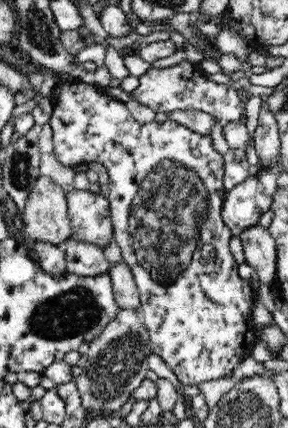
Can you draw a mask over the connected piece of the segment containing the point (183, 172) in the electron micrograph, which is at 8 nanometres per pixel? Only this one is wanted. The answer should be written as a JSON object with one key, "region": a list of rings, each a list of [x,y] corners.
{"region":[[[70,76],[63,87],[56,88],[52,92],[52,114],[48,120],[52,128],[53,152],[61,164],[73,167],[80,164],[88,165],[98,162],[107,169],[109,175],[109,194],[111,218],[114,228],[113,240],[119,245],[122,259],[129,265],[134,276],[140,294],[139,317],[143,319],[143,325],[147,327],[150,334],[150,345],[152,351],[163,359],[163,362],[176,374],[182,384],[201,384],[207,380],[215,380],[229,375],[233,368],[241,360],[251,354],[256,344],[256,328],[252,317],[252,290],[251,283],[242,279],[237,272],[238,262],[232,255],[229,243],[233,236],[231,229],[223,222],[222,210],[227,190],[223,188],[223,177],[225,174],[223,154],[214,149],[210,134],[199,134],[190,128],[185,128],[177,122],[167,119],[164,122],[151,122],[144,126],[137,123],[124,102],[109,97],[103,88],[95,84],[84,84],[78,82],[75,77]]]}

